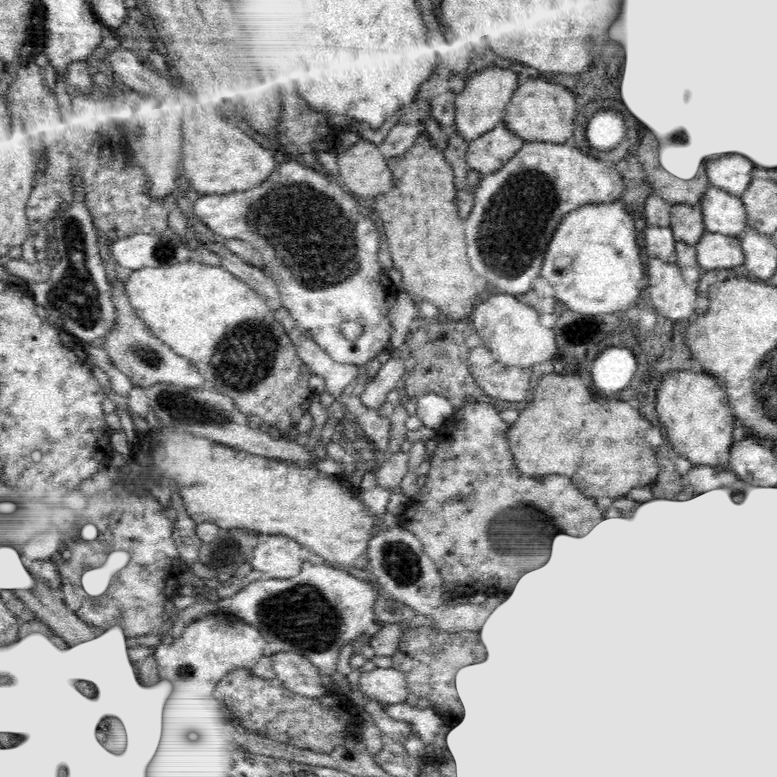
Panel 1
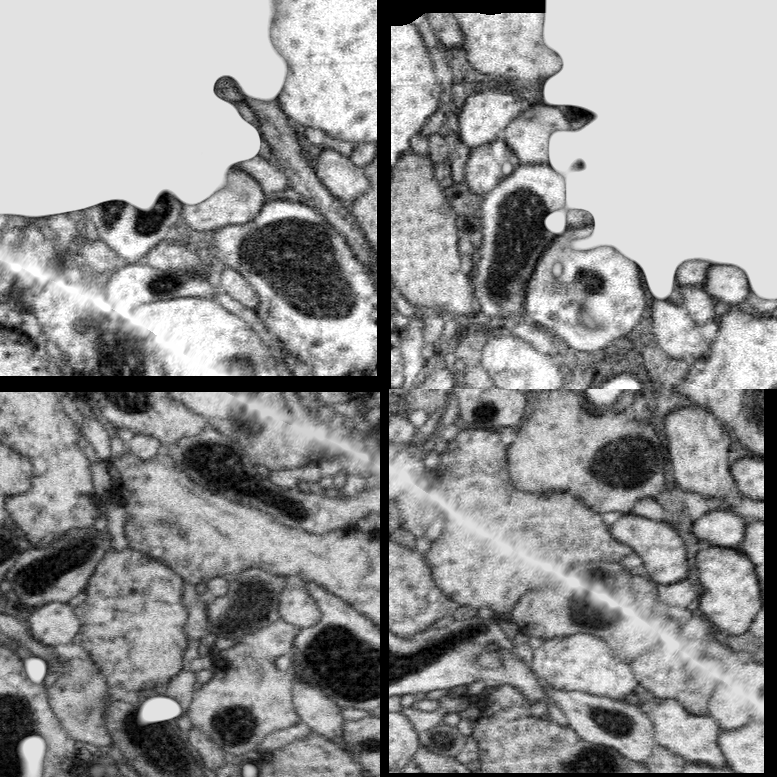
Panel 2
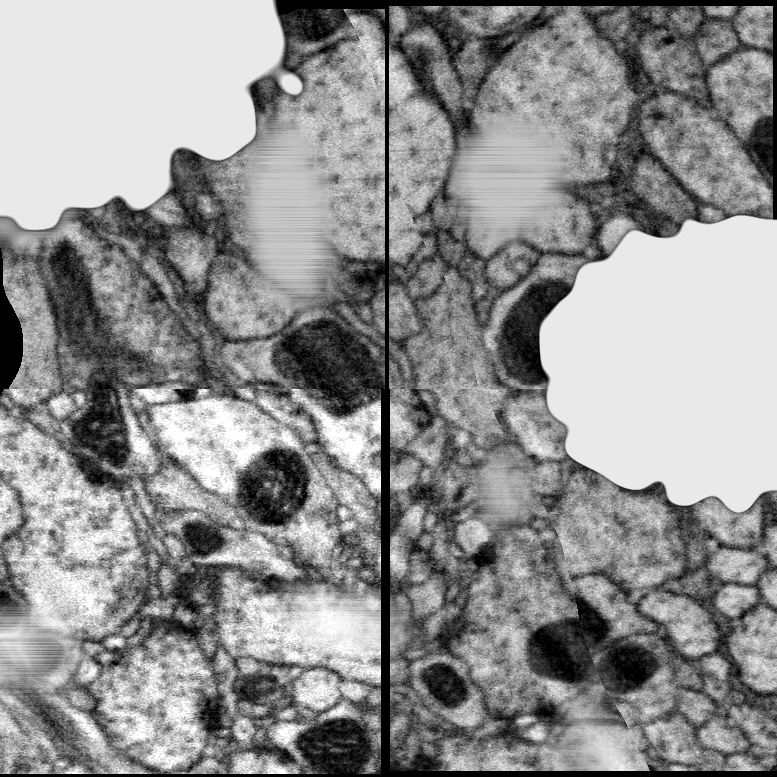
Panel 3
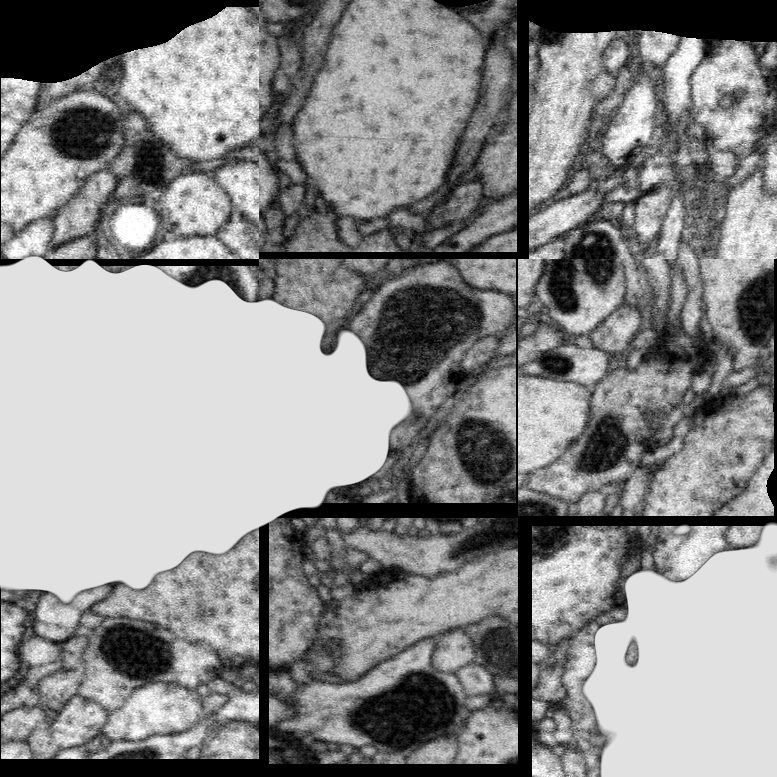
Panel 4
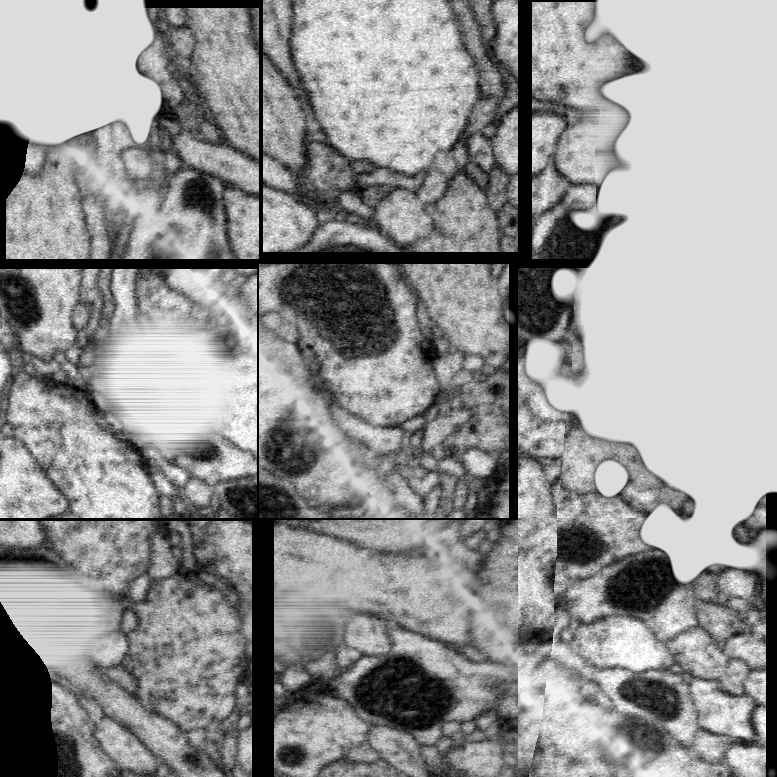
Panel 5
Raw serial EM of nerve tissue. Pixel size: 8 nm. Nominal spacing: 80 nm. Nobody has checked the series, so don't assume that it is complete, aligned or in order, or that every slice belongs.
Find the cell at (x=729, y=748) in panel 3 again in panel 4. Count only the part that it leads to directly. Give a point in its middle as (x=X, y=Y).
(x=16, y=725)

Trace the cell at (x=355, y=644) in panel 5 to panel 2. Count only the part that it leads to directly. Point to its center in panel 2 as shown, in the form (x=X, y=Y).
(x=298, y=606)

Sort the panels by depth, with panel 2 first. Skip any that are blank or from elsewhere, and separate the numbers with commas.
2, 4, 5, 1, 3

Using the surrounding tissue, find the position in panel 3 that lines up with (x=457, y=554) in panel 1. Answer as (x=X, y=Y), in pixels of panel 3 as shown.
(x=503, y=672)

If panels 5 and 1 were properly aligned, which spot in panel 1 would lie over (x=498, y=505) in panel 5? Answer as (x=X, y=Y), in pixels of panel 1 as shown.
(x=451, y=447)

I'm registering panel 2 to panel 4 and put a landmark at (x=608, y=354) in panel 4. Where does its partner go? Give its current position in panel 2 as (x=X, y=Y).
(x=106, y=279)

